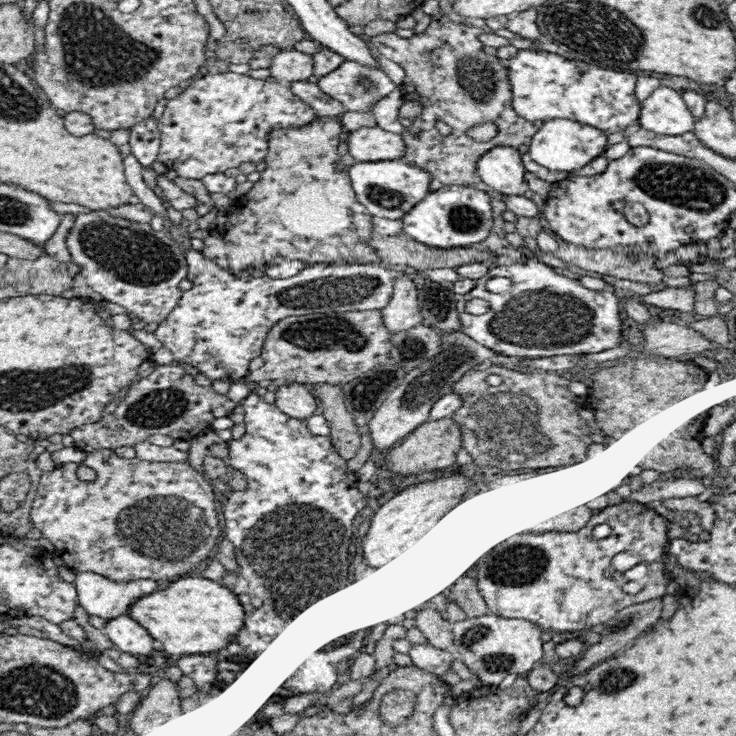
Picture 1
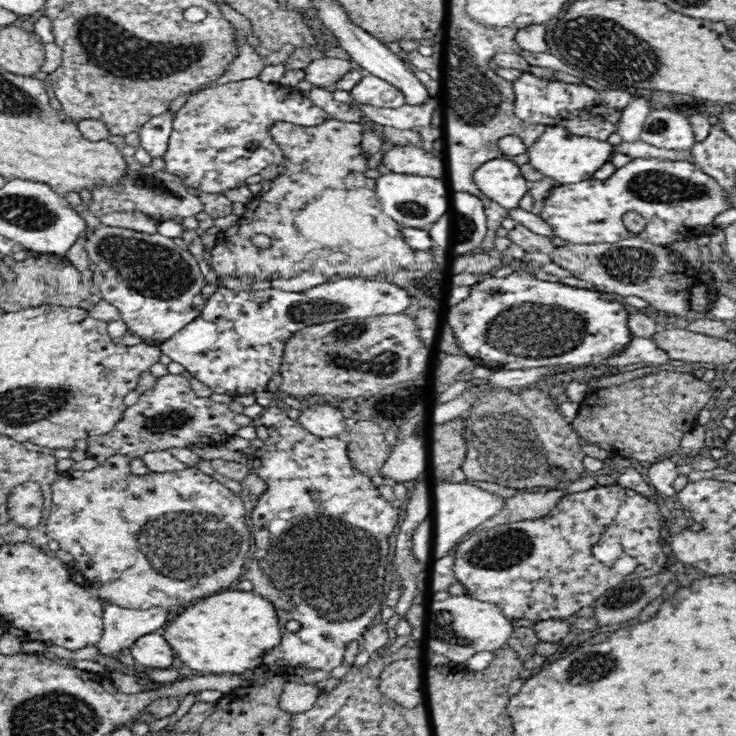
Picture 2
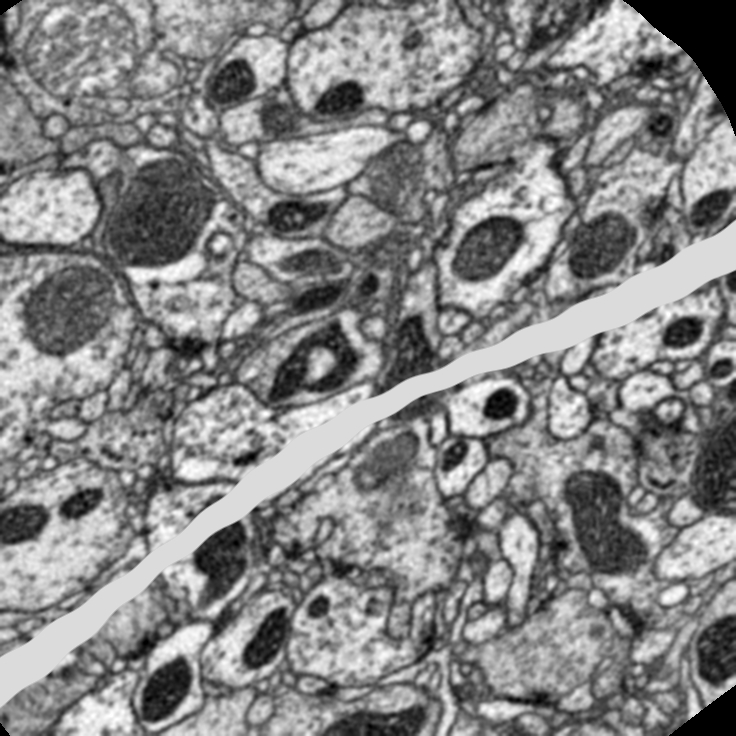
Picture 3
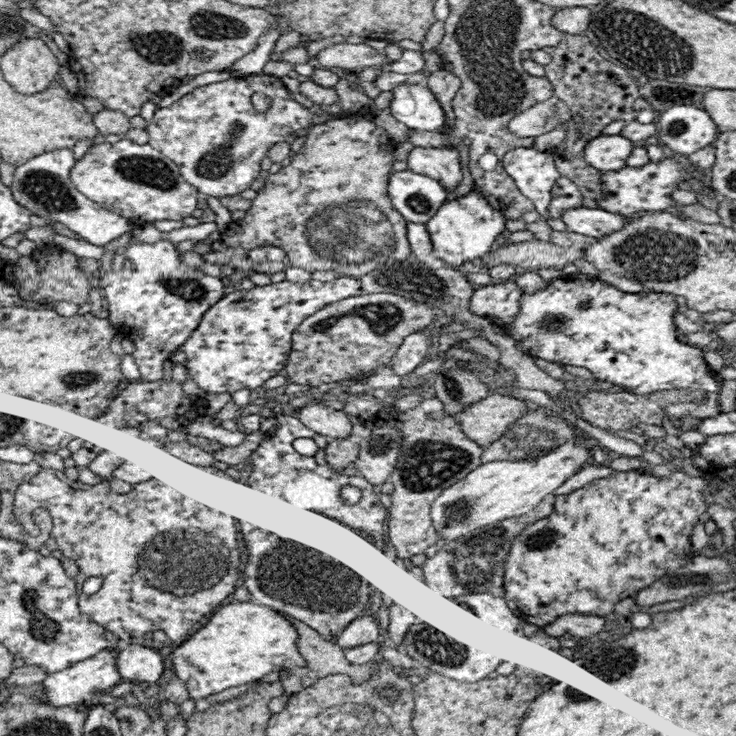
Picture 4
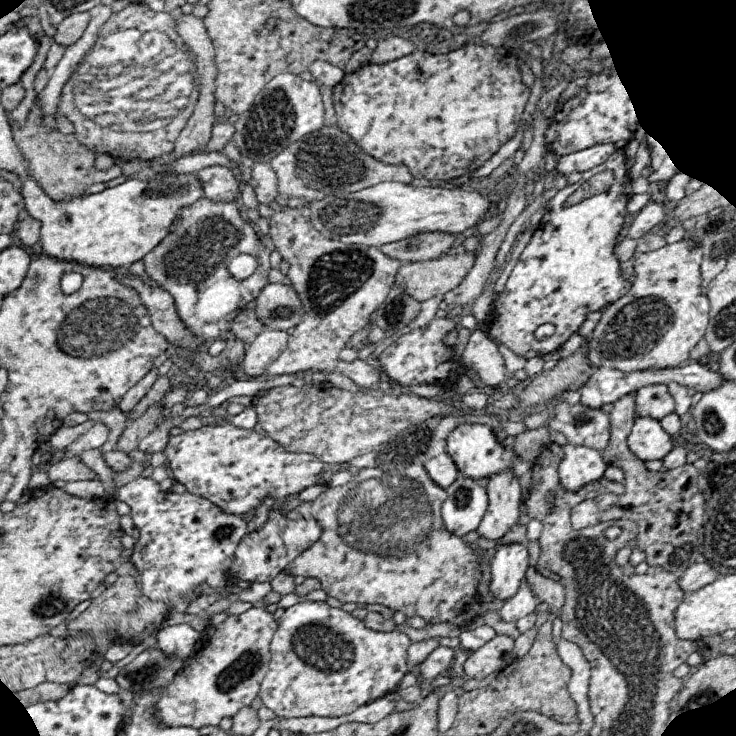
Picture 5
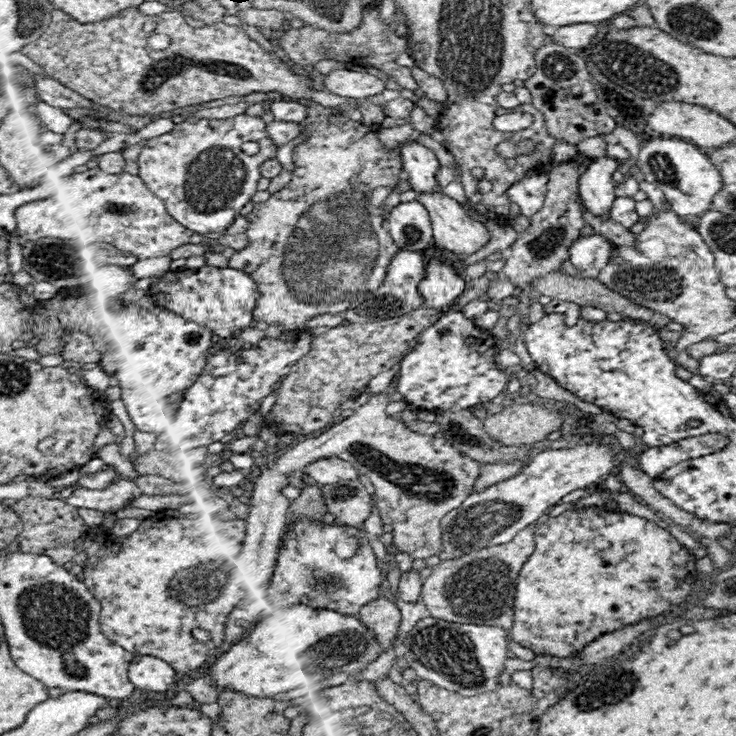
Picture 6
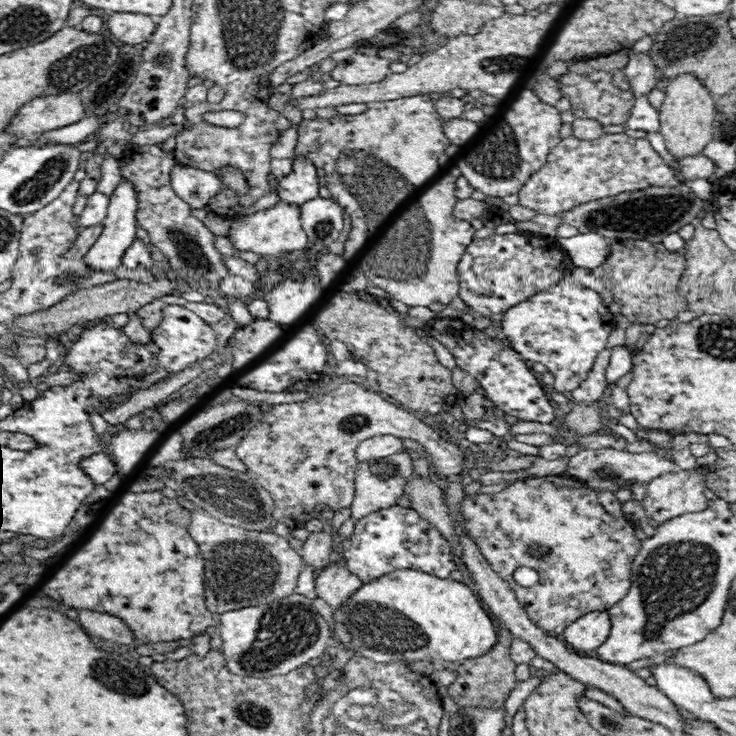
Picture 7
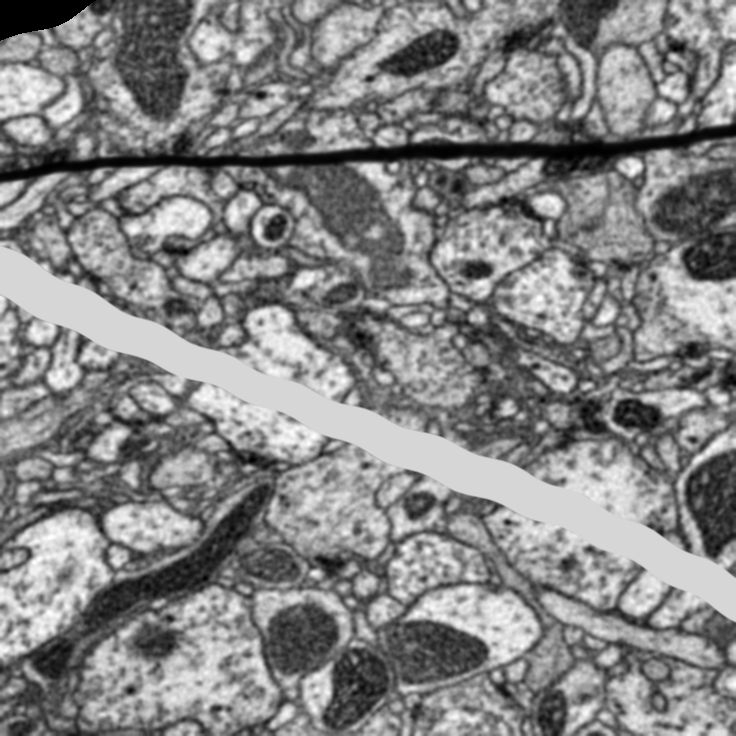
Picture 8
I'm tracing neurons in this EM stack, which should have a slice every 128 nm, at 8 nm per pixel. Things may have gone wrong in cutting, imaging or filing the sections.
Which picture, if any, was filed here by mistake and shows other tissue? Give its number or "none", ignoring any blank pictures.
none

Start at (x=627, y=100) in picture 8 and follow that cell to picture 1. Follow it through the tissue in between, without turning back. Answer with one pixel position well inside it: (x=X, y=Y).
(x=6, y=36)

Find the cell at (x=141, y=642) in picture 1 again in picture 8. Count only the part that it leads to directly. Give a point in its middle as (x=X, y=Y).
(x=648, y=591)

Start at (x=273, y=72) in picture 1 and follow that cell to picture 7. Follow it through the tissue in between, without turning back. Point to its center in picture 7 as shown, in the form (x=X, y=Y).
(x=364, y=69)

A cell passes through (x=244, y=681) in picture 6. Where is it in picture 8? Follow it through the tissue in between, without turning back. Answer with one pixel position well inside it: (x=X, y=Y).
(x=454, y=632)

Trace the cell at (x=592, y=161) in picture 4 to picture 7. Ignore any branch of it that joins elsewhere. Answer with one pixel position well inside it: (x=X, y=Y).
(x=120, y=228)

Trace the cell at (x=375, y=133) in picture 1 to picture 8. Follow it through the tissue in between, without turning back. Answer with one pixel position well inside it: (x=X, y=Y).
(x=205, y=263)

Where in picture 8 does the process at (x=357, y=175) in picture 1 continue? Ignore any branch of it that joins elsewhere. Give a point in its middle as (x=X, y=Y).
(x=272, y=226)

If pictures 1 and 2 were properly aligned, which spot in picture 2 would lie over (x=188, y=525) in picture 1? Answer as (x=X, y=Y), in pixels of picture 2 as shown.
(x=208, y=537)

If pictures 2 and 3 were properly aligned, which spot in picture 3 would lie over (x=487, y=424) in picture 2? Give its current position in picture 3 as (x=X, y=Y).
(x=394, y=210)

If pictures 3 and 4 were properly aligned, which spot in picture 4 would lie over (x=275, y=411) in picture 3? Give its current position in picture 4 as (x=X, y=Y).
(x=293, y=320)

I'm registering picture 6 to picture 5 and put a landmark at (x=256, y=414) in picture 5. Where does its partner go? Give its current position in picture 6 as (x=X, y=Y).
(x=279, y=414)

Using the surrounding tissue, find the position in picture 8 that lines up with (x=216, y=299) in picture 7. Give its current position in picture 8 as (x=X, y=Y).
(x=193, y=335)

